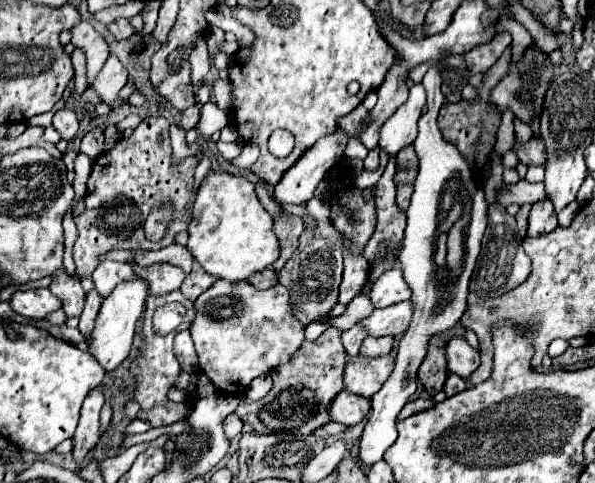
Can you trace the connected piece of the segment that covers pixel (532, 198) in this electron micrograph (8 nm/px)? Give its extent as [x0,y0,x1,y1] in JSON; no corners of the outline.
[497,179,549,207]

